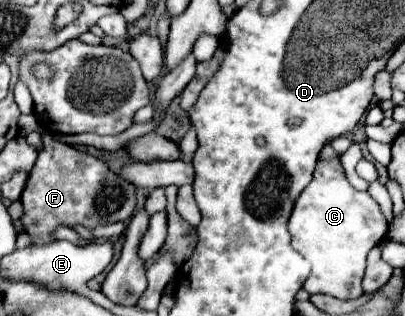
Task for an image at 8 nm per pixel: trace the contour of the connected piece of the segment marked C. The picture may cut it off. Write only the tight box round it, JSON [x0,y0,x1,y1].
[287,159,387,299]

